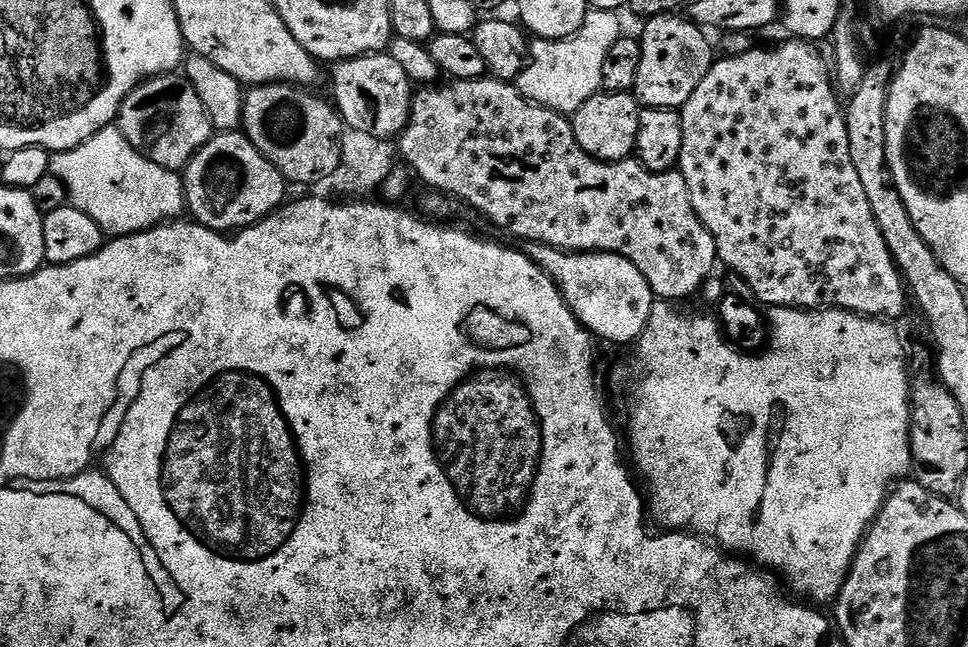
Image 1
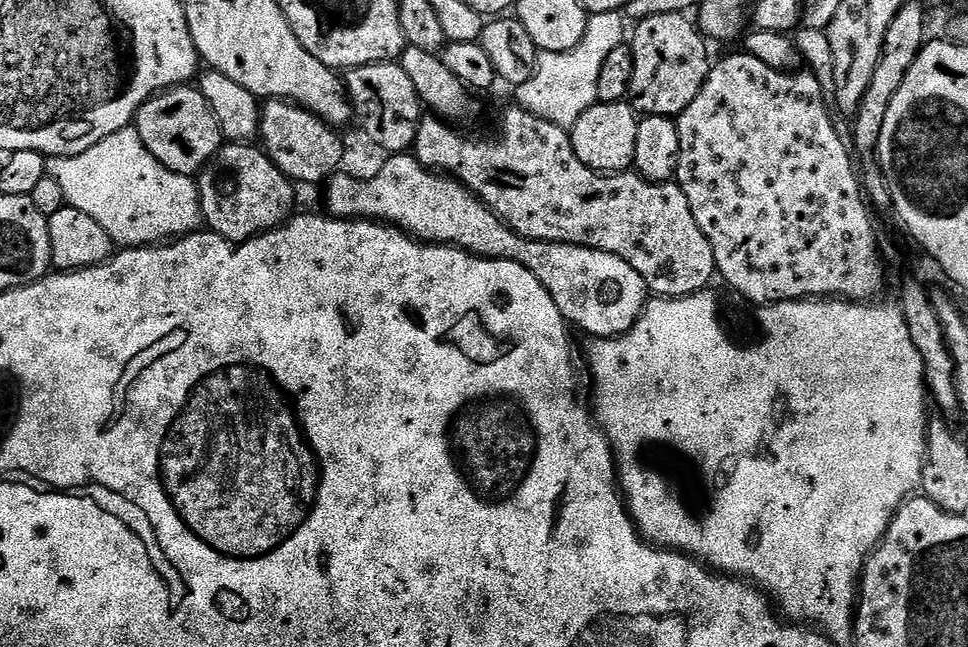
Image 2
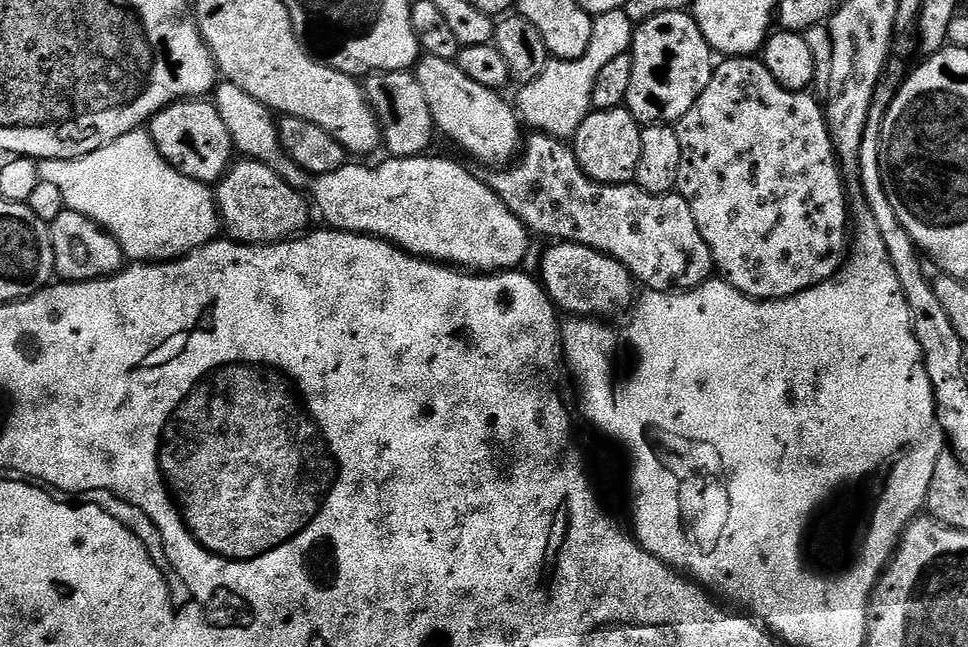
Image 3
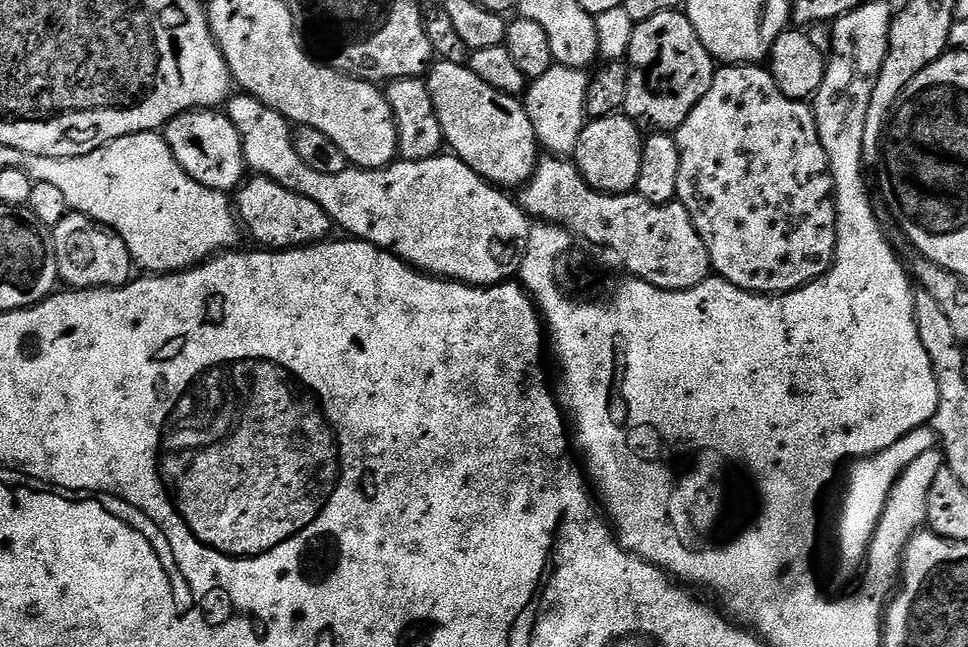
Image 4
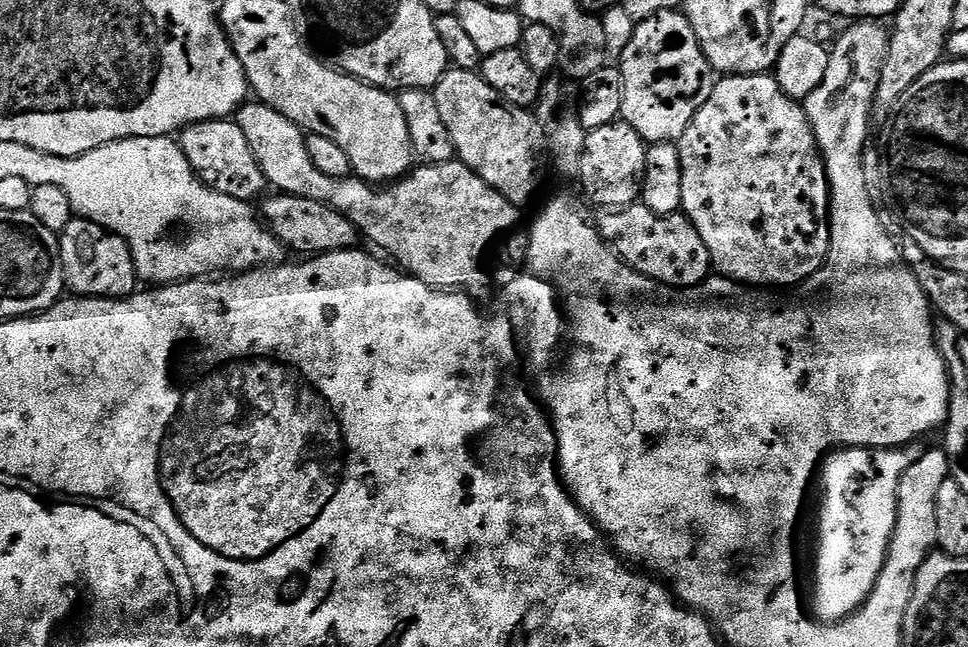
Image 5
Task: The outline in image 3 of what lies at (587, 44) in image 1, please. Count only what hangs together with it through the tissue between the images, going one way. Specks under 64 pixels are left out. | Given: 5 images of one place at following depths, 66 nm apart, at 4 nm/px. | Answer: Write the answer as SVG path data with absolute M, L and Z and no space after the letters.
M627 11L611 12L595 17L592 21L592 37L586 54L577 60L549 59L546 70L538 74L530 83L519 89L514 107L523 123L529 129L545 132L547 136L557 136L559 140L571 141L578 126L593 111L592 95L598 70L613 58L625 55L632 47L634 21Z

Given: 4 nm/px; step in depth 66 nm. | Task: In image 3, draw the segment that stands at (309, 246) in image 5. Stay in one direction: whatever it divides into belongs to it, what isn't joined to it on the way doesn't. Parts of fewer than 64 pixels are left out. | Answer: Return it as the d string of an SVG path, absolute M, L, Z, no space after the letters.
M237 159L215 185L214 195L223 231L237 244L277 244L309 227L310 204L305 193L287 184L270 166L257 160Z

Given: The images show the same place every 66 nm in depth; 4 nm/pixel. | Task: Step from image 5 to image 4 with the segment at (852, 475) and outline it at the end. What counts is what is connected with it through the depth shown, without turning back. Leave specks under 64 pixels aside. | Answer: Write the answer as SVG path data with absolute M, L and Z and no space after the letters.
M930 426L915 428L894 442L894 446L873 451L873 456L855 461L856 476L852 476L852 496L848 496L848 508L844 512L844 560L848 560L848 564L856 564L856 560L864 556L864 544L868 544L868 536L872 536L872 524L876 524L880 508L887 508L896 481L918 458L935 453L939 444L940 435Z

